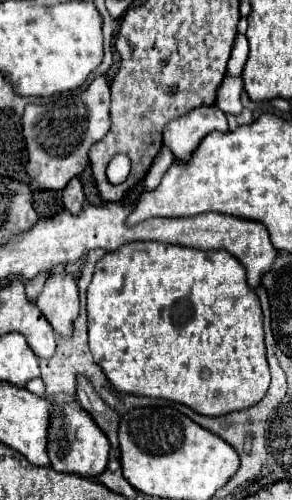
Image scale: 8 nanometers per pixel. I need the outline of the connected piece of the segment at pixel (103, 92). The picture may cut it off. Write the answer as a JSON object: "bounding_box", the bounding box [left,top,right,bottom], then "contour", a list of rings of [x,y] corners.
{"bounding_box":[22,76,110,190],"contour":[[[96,76],[86,92],[80,92],[70,98],[60,98],[46,106],[28,104],[22,116],[24,138],[28,144],[28,164],[26,170],[30,178],[46,190],[62,190],[66,182],[74,176],[80,176],[88,166],[88,150],[92,144],[102,140],[110,130],[108,124],[108,104],[110,88],[104,76]]]}

